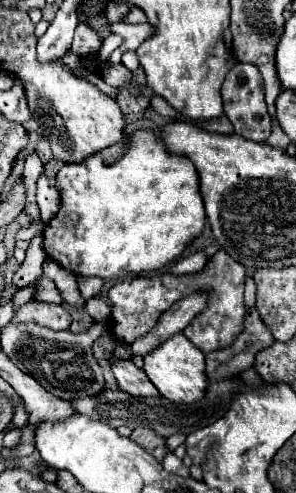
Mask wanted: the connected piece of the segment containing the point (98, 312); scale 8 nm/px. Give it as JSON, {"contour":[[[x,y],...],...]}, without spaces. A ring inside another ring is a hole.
{"contour":[[[94,297],[94,299],[88,299],[86,301],[86,311],[88,311],[88,315],[98,323],[110,323],[112,321],[112,307],[104,301],[104,299],[100,299],[100,297]]]}

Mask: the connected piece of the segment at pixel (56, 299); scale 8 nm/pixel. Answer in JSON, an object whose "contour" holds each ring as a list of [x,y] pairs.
{"contour":[[[40,277],[36,281],[36,293],[32,299],[44,301],[44,303],[62,303],[62,297],[60,297],[56,285],[48,277]]]}

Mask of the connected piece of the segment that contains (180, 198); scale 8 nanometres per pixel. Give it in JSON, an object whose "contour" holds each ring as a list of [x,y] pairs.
{"contour":[[[138,131],[130,135],[130,141],[130,145],[108,147],[82,163],[64,165],[56,175],[60,209],[44,227],[44,251],[46,257],[78,277],[96,275],[102,279],[120,279],[126,275],[158,271],[202,233],[206,213],[200,197],[198,173],[192,161],[168,155],[156,131]]]}

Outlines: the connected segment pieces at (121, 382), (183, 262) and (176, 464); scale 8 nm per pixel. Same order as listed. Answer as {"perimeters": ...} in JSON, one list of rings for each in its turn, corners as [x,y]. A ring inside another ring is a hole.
{"perimeters":[[[[118,361],[116,365],[112,365],[112,373],[114,373],[116,381],[118,381],[118,387],[122,391],[126,391],[128,395],[134,395],[134,397],[154,397],[154,395],[160,395],[158,389],[146,377],[146,373],[142,369],[138,369],[130,361],[122,361],[122,363]]],[[[196,252],[187,257],[178,260],[171,269],[173,275],[195,273],[200,271],[207,262],[207,256],[204,252]]],[[[166,453],[164,461],[162,461],[162,467],[168,471],[168,473],[174,473],[174,475],[182,475],[182,477],[188,477],[188,467],[174,455],[174,453]]]]}

